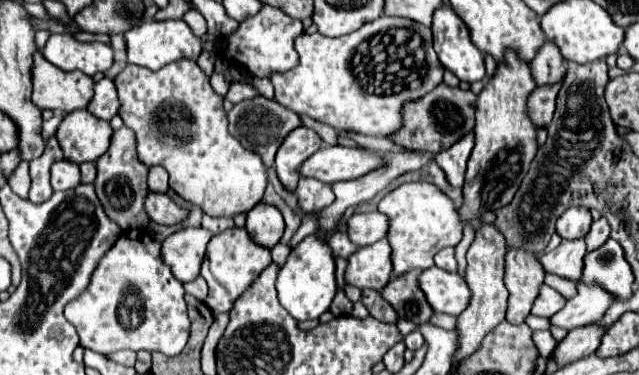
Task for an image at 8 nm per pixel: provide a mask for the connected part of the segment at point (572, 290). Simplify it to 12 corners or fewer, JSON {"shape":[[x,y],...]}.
{"shape":[[546,275],[544,283],[566,299],[576,295],[576,283]]}

